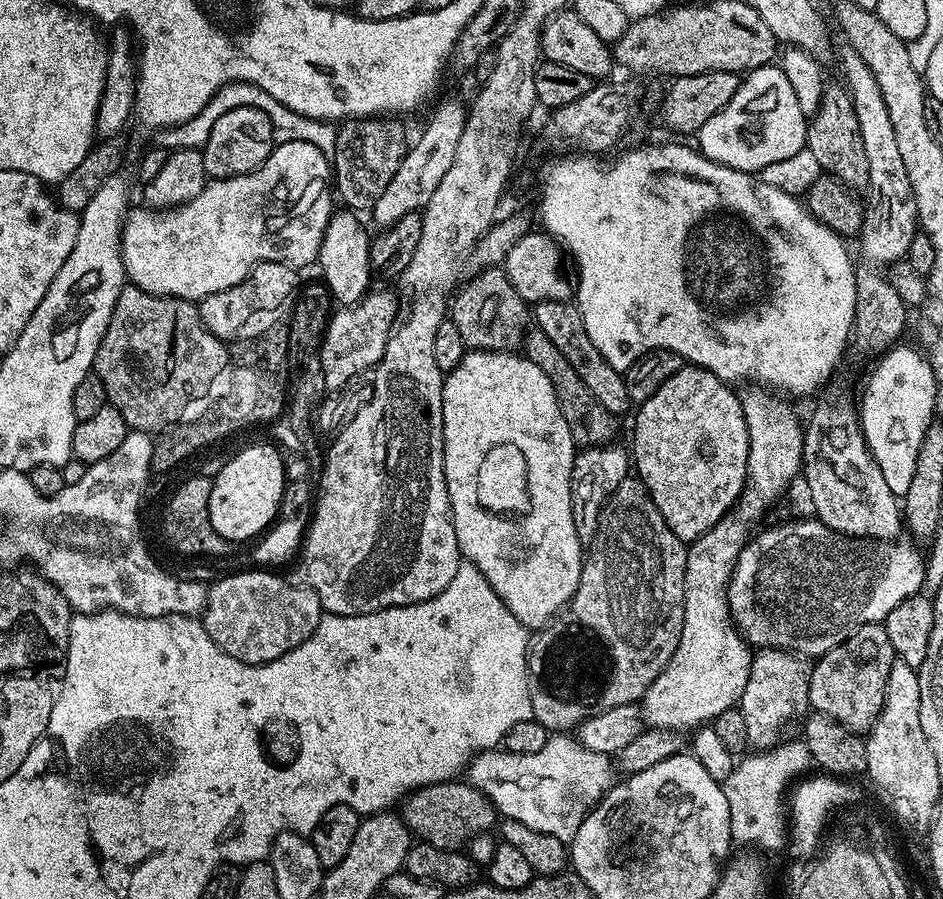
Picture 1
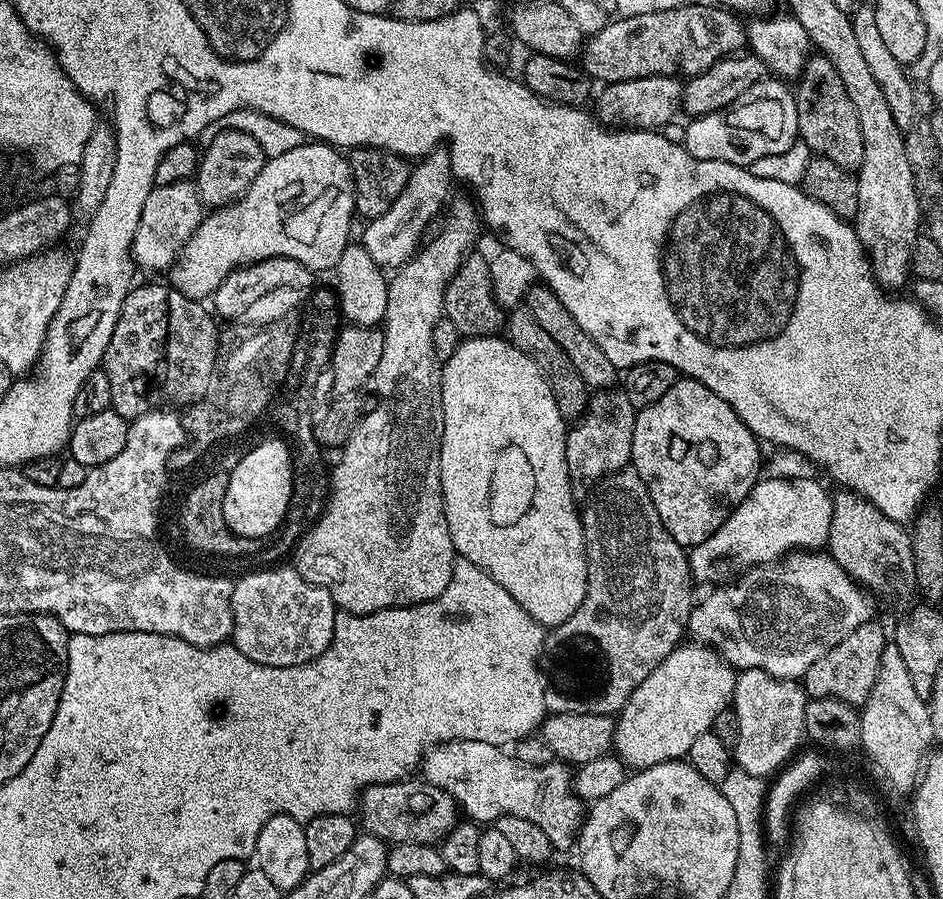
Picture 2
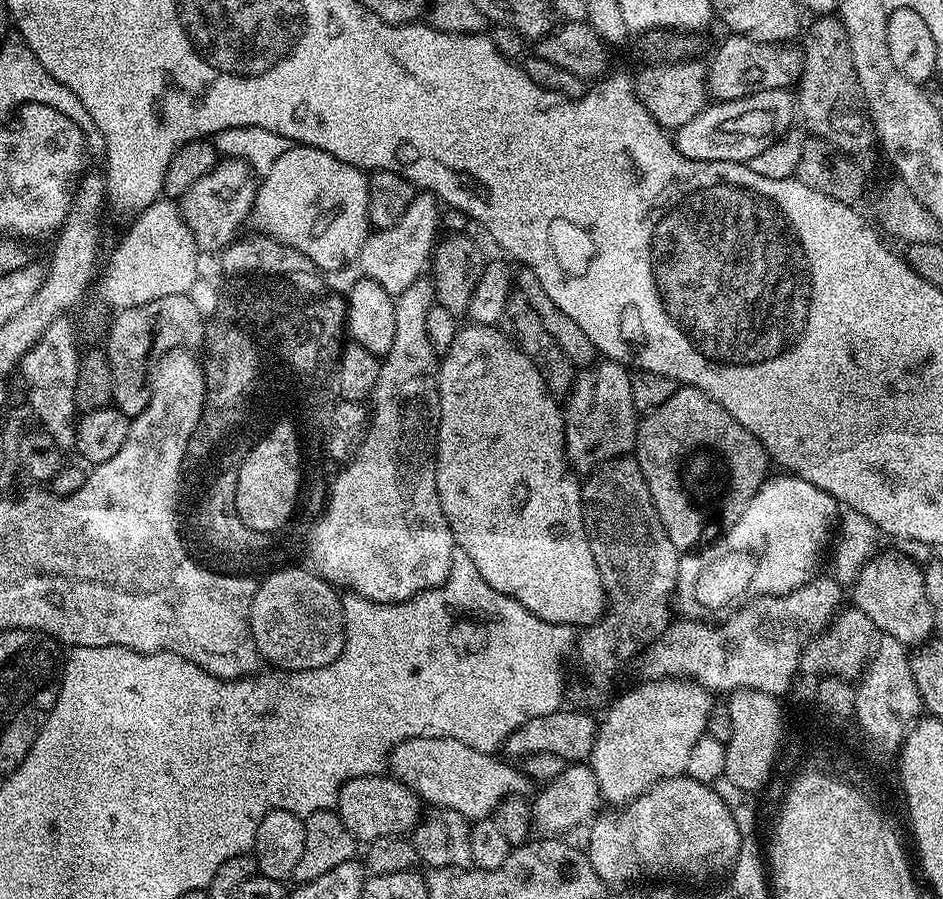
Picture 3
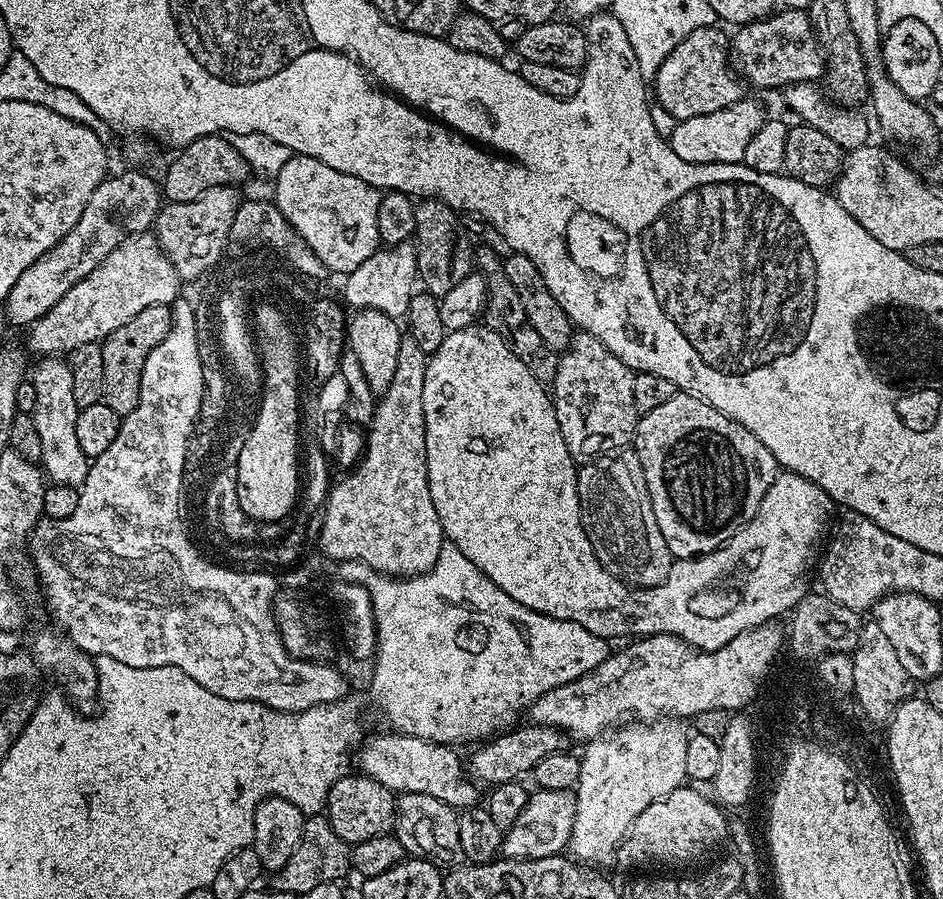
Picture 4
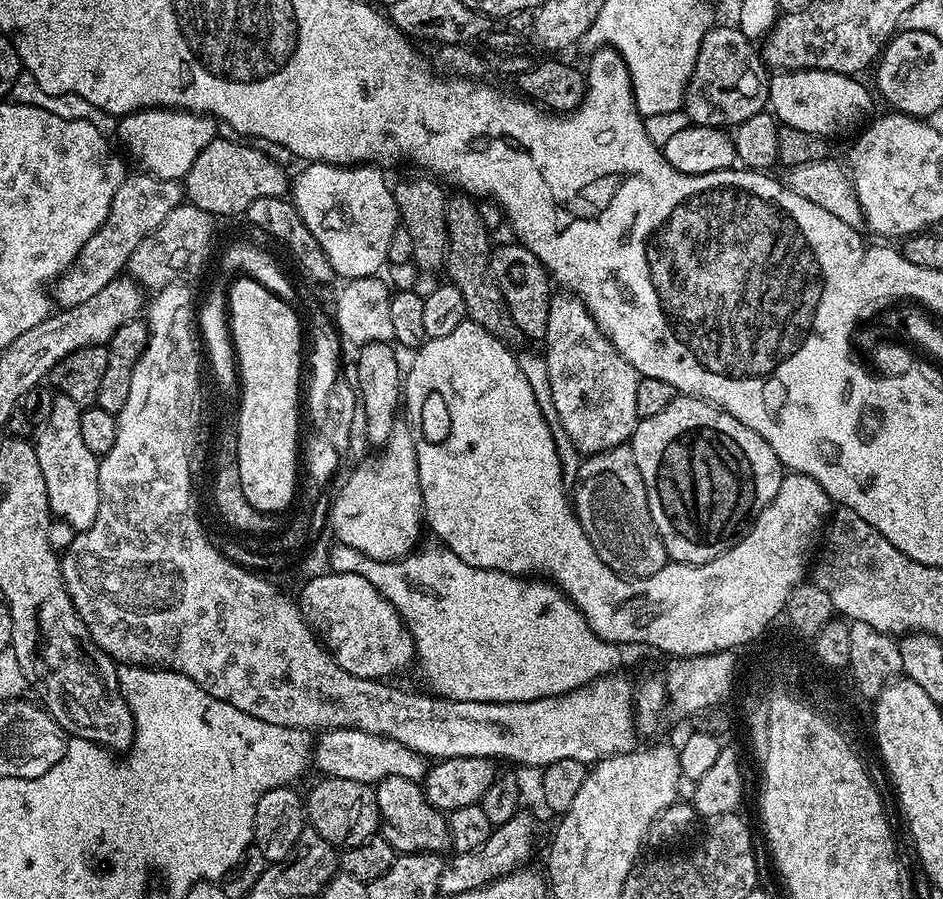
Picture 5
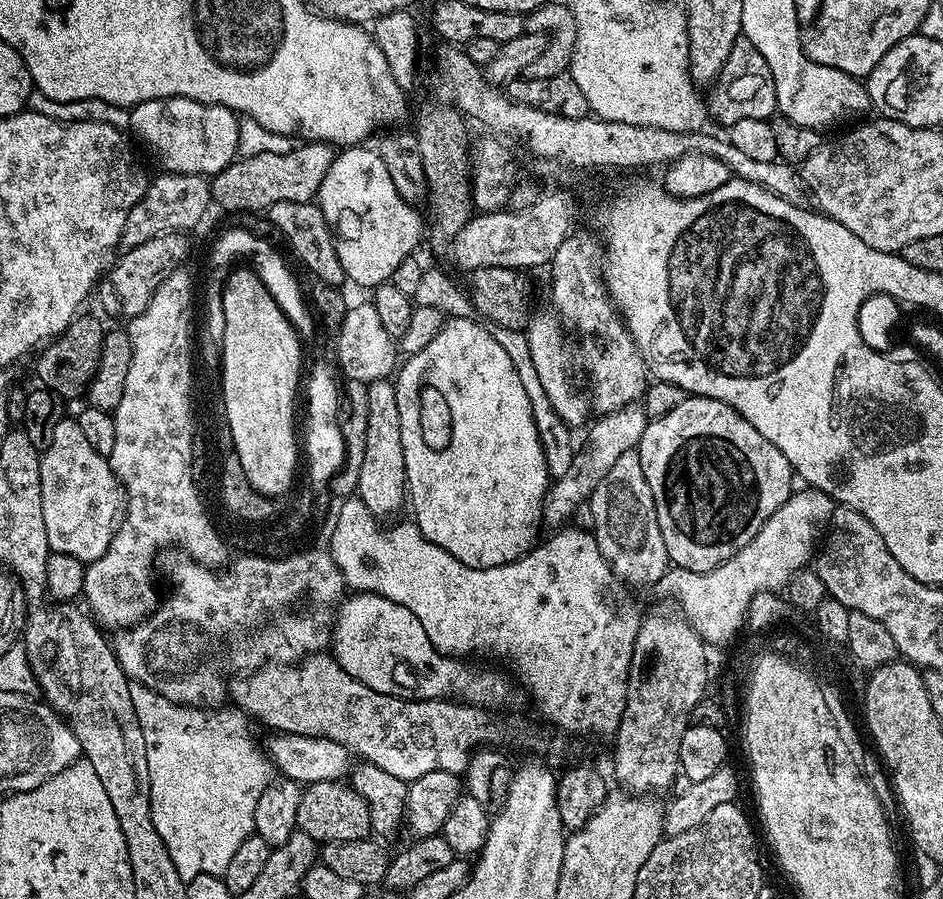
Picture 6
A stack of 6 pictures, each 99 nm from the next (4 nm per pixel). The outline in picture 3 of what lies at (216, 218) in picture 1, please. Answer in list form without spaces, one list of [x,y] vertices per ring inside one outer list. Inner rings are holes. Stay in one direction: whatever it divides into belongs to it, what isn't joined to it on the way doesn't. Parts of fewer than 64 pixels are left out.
[[[289,146],[259,181],[250,224],[257,233],[294,246],[325,274],[359,257],[370,235],[369,177],[330,154],[307,146]]]

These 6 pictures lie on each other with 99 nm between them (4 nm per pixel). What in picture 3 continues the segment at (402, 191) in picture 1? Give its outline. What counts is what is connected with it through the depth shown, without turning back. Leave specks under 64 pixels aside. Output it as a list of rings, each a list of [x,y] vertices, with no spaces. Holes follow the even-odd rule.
[[[417,191],[413,201],[406,206],[405,212],[401,214],[394,226],[373,231],[368,235],[358,257],[358,265],[360,264],[361,270],[364,271],[361,272],[363,279],[378,282],[378,286],[382,286],[382,290],[386,290],[394,298],[401,296],[429,267],[433,251],[438,243],[436,231],[440,228],[440,208],[442,209],[441,201],[437,200],[432,193]]]

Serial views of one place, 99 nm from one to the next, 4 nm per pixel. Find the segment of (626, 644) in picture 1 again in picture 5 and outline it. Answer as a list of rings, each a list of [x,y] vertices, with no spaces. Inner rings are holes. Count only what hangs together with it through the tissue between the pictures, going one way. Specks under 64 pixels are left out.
[[[621,446],[605,452],[594,452],[585,455],[581,460],[584,461],[576,472],[576,489],[571,489],[570,499],[586,538],[590,538],[594,550],[598,550],[598,558],[602,558],[606,566],[610,566],[625,578],[658,574],[658,570],[662,570],[662,566],[669,563],[668,551],[664,549],[662,538],[654,526],[654,518],[650,518],[646,486],[642,482],[638,462],[634,462],[631,447]]]

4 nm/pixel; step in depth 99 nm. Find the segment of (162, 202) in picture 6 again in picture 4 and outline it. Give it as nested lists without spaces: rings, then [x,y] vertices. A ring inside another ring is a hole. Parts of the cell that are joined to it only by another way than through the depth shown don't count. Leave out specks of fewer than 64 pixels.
[[[128,170],[132,172],[120,172],[109,174],[104,177],[103,182],[96,187],[94,194],[90,194],[90,202],[86,202],[86,210],[82,210],[82,218],[74,222],[74,230],[62,238],[38,262],[26,266],[22,278],[14,284],[8,295],[8,301],[2,305],[2,312],[8,315],[8,320],[12,324],[24,324],[31,326],[46,315],[57,302],[64,297],[66,290],[70,290],[78,282],[86,279],[118,246],[122,246],[132,236],[138,236],[147,233],[156,223],[156,215],[160,213],[162,207],[162,188],[159,183],[156,184],[147,176],[144,170]]]

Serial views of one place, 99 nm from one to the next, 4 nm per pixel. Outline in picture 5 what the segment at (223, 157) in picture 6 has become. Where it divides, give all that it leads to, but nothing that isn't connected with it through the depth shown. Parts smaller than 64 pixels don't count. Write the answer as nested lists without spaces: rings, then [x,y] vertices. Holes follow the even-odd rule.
[[[142,108],[138,112],[130,112],[127,116],[121,116],[116,122],[115,139],[120,140],[121,149],[128,148],[128,152],[141,164],[143,171],[150,176],[157,176],[163,180],[183,181],[184,175],[194,166],[194,160],[210,142],[217,139],[217,121],[207,114],[198,112],[185,112],[179,108]]]

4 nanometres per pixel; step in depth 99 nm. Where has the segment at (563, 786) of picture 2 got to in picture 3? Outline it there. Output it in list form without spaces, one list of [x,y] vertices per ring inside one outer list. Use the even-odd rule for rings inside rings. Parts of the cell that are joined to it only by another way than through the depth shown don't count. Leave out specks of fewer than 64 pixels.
[[[410,738],[393,748],[387,767],[395,779],[401,780],[407,788],[420,795],[425,805],[458,810],[458,814],[462,814],[470,822],[475,822],[489,819],[503,800],[524,794],[530,786],[530,780],[524,772],[512,764],[515,763],[496,754],[474,750],[474,746],[466,746],[466,742],[458,742],[454,738]]]

